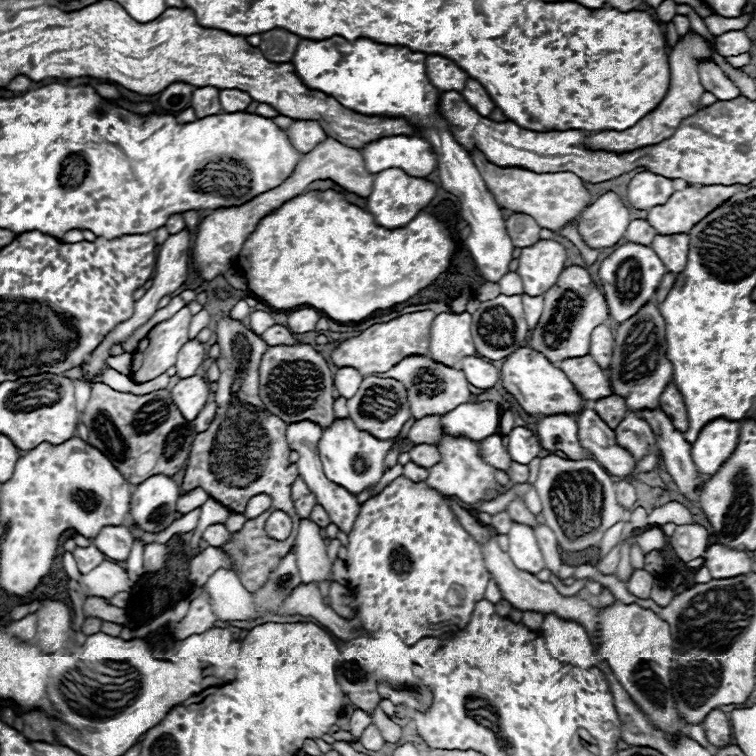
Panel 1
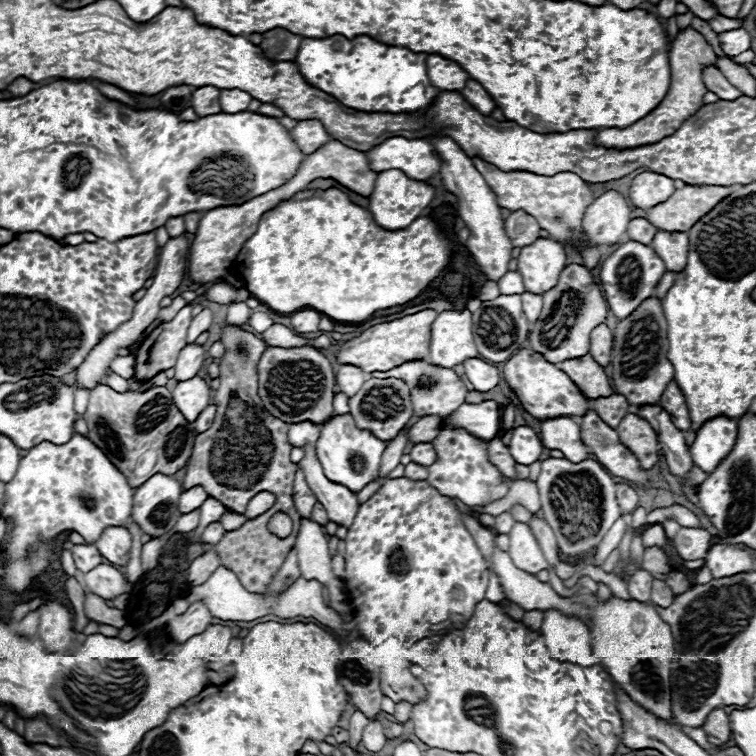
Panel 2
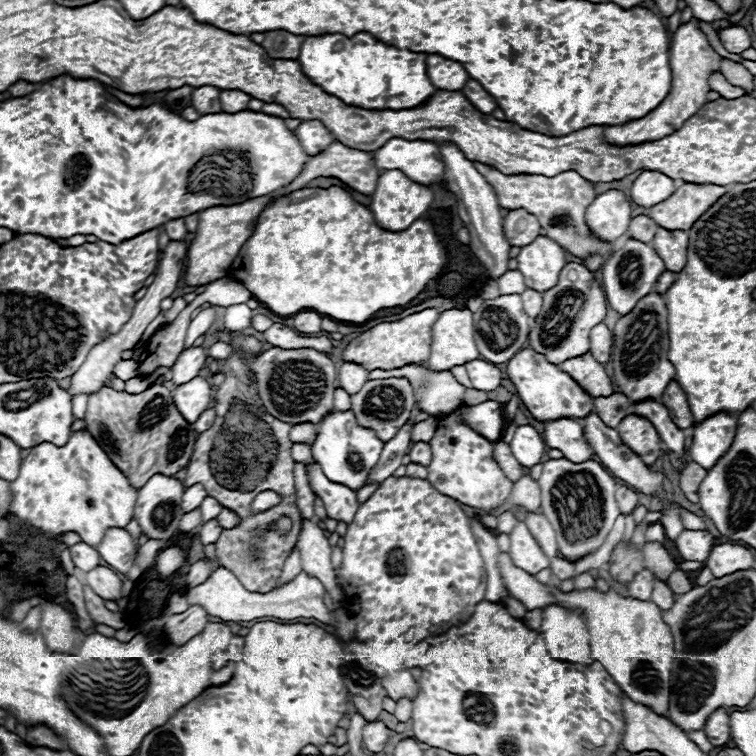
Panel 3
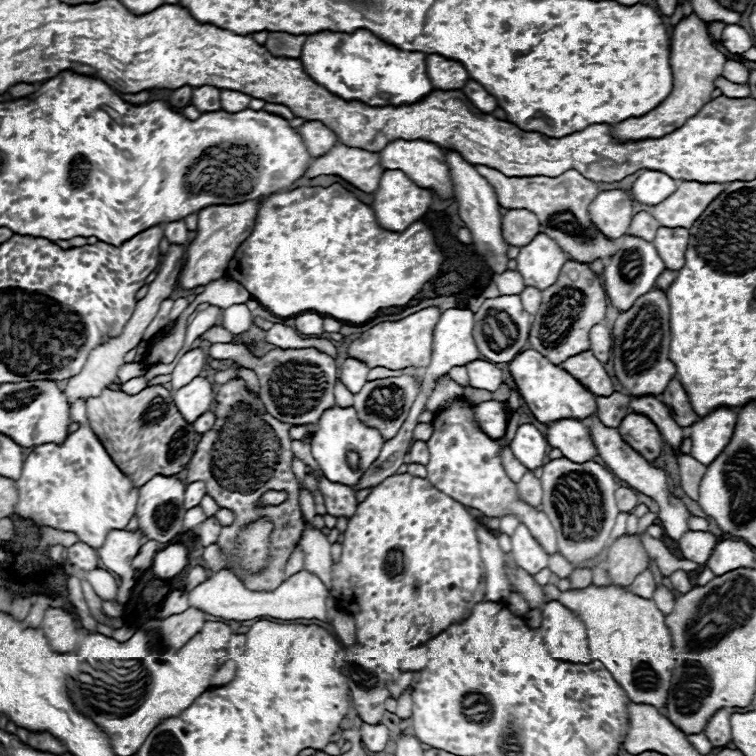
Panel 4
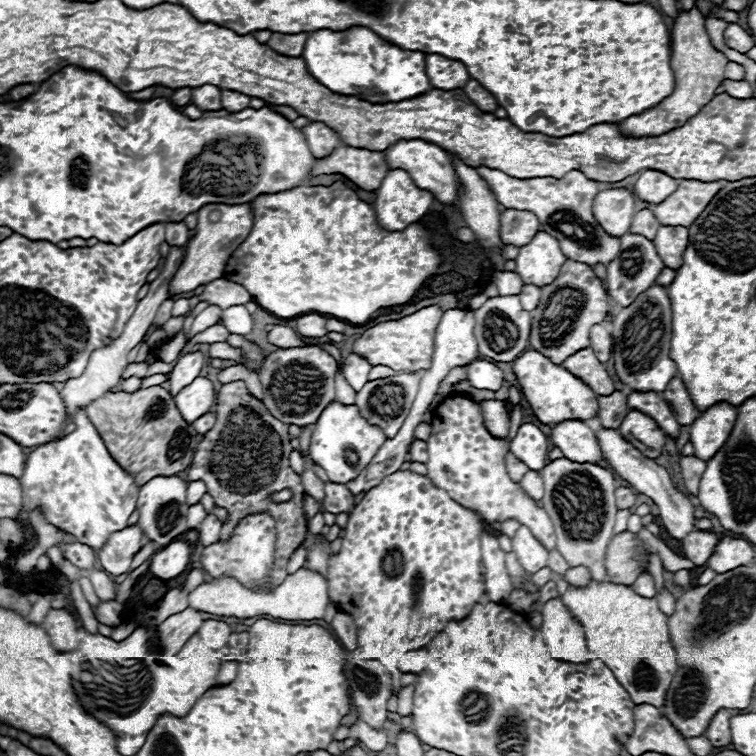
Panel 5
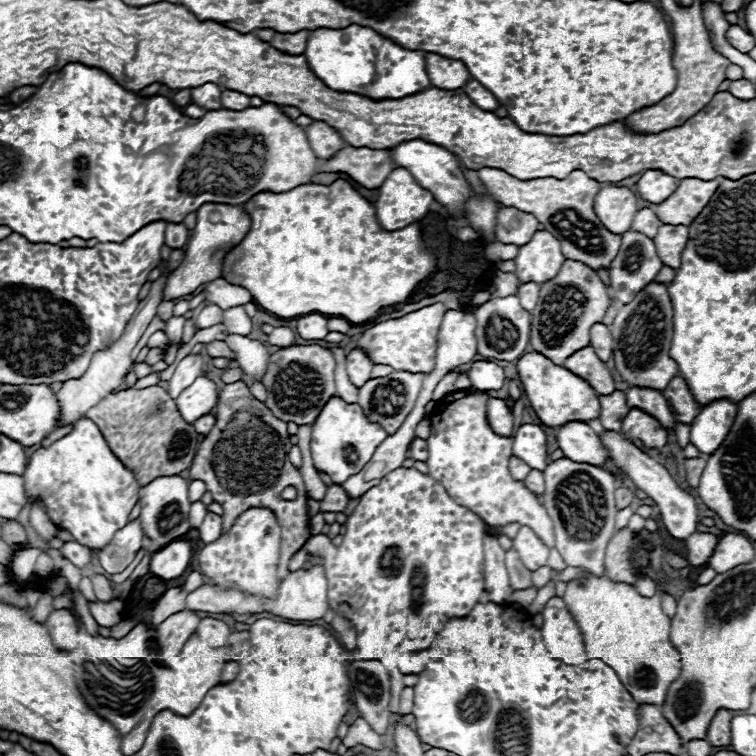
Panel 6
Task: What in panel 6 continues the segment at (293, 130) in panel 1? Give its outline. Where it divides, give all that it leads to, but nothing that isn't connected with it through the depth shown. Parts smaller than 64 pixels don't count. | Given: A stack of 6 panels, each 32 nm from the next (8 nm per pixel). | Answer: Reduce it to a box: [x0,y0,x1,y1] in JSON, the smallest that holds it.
[304,122,348,158]

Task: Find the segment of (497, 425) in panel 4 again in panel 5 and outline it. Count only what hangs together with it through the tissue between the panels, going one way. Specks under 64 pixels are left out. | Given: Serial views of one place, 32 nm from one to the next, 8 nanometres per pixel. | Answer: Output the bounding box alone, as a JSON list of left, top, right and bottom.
[484,400,510,438]

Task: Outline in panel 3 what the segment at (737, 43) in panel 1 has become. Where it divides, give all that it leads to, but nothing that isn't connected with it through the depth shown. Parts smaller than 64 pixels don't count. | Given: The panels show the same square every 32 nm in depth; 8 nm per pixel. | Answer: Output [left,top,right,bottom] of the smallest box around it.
[720,26,752,54]

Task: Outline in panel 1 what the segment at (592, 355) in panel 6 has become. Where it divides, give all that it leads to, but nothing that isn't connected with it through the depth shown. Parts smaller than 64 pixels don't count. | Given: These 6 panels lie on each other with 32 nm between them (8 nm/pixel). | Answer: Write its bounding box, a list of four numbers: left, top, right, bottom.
[556,354,612,402]

